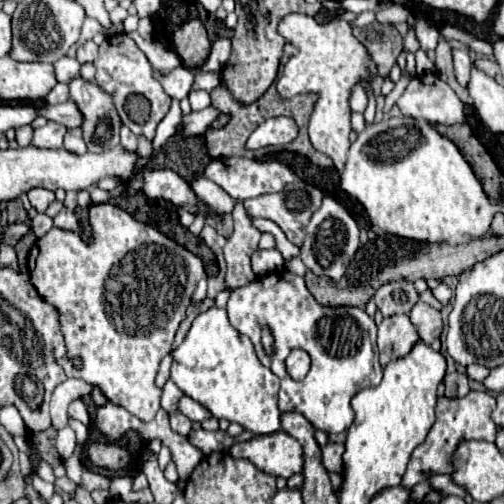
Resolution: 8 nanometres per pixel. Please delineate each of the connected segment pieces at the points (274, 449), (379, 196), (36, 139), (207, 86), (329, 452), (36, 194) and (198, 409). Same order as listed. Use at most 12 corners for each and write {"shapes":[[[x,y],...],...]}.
{"shapes":[[[278,430],[234,444],[246,458],[270,476],[302,472],[302,446]],[[370,124],[340,178],[372,226],[464,244],[498,206],[454,142]],[[48,122],[34,128],[36,148],[62,148],[66,126]],[[218,72],[196,74],[192,88],[212,92],[220,84]],[[344,444],[322,448],[326,470],[342,476]],[[46,188],[28,190],[28,200],[38,212],[54,200]],[[190,396],[178,400],[178,410],[190,420],[206,420],[212,416],[202,404]]]}

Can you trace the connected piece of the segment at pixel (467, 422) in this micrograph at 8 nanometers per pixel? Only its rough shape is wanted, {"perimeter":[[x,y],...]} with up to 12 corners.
{"perimeter":[[488,392],[438,398],[400,486],[450,474],[460,440],[494,442]]}

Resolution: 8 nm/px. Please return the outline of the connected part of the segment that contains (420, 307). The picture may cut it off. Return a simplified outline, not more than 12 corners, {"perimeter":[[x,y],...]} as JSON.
{"perimeter":[[426,302],[408,316],[418,336],[432,344],[440,336],[442,316]]}

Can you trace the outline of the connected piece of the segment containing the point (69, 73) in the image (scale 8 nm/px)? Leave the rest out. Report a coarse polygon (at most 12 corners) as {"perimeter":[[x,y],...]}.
{"perimeter":[[70,56],[54,62],[56,80],[72,80],[80,62]]}

